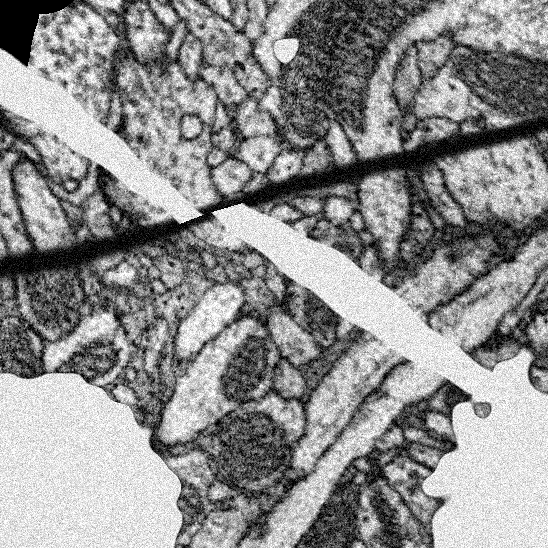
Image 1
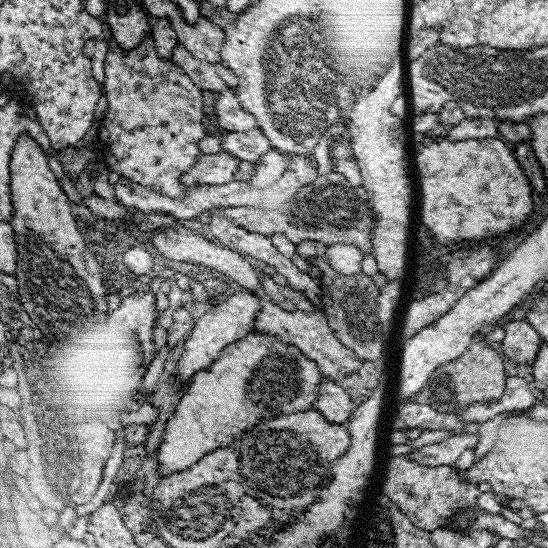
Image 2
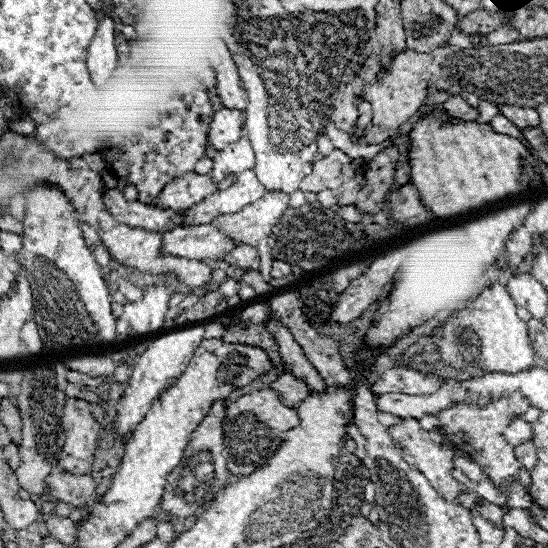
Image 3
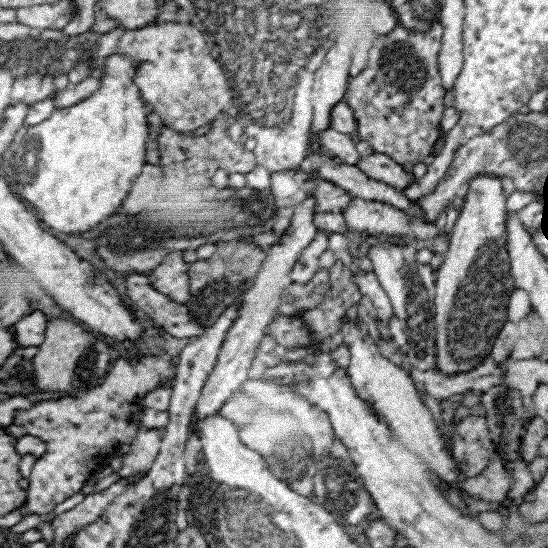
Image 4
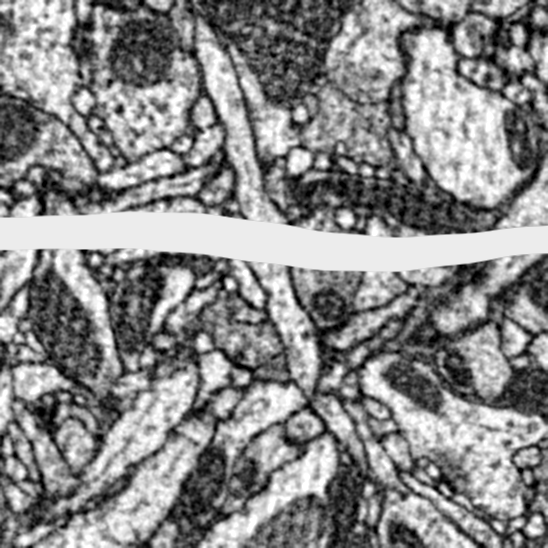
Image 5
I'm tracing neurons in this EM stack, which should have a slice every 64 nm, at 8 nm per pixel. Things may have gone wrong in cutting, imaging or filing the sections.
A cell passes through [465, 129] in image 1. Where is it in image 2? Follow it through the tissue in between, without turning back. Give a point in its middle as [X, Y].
[453, 114]

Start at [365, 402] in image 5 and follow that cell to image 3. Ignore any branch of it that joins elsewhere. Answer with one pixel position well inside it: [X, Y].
[400, 380]

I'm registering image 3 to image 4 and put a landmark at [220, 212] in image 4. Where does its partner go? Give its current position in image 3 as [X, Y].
[324, 234]

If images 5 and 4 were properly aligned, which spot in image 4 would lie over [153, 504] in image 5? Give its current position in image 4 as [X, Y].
[392, 497]

